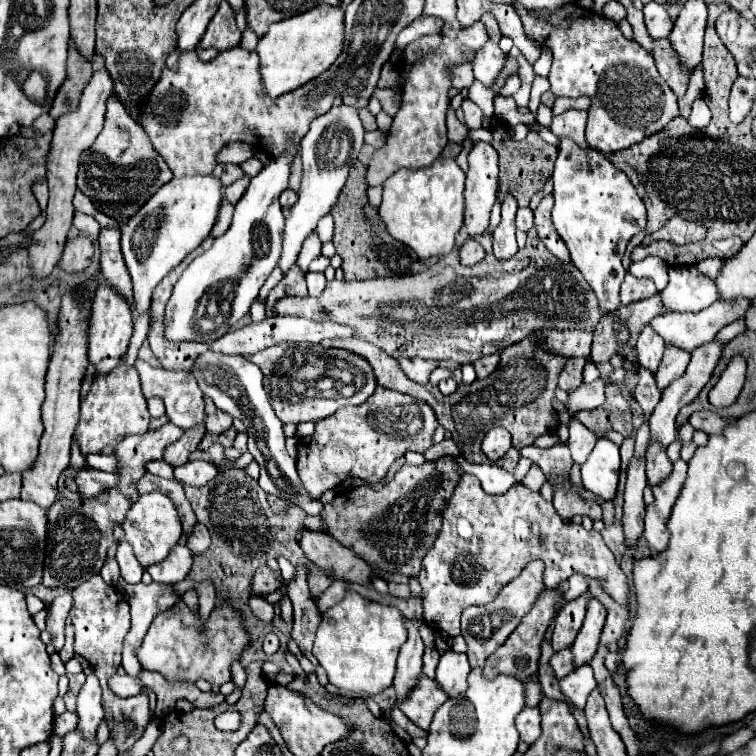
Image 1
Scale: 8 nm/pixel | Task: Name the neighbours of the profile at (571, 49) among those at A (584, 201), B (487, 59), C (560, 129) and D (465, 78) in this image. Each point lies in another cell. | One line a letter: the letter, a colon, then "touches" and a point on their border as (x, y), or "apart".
A: touches (600, 151)
B: apart
C: touches (585, 131)
D: apart

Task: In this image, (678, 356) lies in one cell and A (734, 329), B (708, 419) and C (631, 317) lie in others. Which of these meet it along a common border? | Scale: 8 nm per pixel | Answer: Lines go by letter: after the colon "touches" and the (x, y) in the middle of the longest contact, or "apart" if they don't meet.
A: apart
B: apart
C: apart

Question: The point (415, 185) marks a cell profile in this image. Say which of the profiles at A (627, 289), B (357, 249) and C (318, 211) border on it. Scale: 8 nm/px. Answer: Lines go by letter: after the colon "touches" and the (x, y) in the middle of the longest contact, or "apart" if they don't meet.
A: apart
B: touches (402, 241)
C: apart

